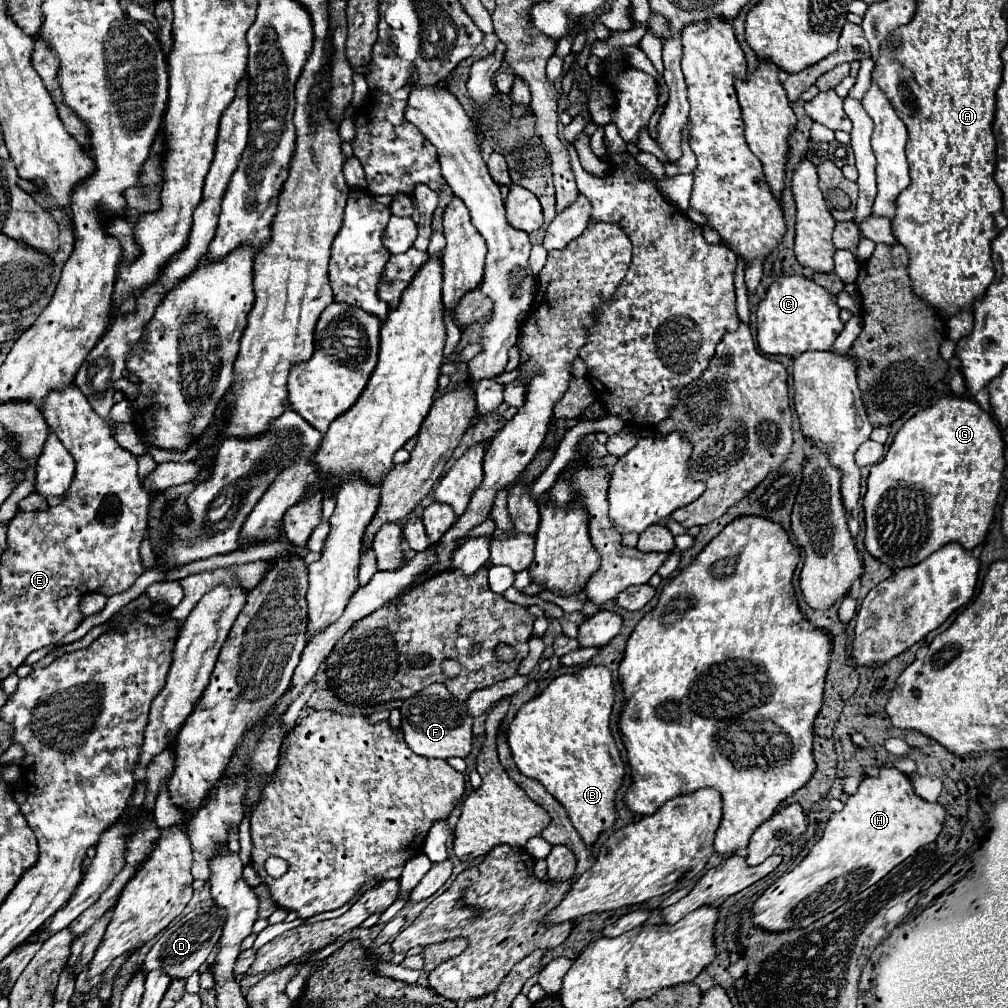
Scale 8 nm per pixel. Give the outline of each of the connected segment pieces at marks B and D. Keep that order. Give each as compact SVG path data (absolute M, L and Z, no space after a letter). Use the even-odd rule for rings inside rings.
M587 666L577 674L563 674L555 678L535 700L529 700L519 708L515 720L507 730L513 760L521 774L539 780L563 804L569 820L587 846L595 844L599 834L615 824L615 794L625 776L625 764L609 730L609 714L613 702L615 692L609 670L605 666Z
M219 906L195 908L187 916L177 918L159 934L157 944L149 950L149 954L145 958L143 970L145 972L161 970L173 978L189 978L195 970L199 970L199 966L207 960L211 950L217 946L221 932L223 932L223 922L225 922L225 910Z

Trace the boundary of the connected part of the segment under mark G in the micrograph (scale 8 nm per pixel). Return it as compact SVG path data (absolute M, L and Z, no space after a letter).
M945 396L935 406L907 420L893 438L885 458L877 462L869 474L867 494L863 498L863 542L867 552L879 562L887 564L891 570L901 570L919 564L949 542L959 542L965 550L979 546L995 518L995 508L1003 486L1003 448L1003 438L993 418L983 412L971 398Z

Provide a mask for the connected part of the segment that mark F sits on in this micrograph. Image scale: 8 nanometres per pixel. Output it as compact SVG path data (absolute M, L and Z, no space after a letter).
M431 684L421 692L407 698L401 706L401 732L405 734L407 746L427 758L465 758L471 752L473 744L473 716L467 712L467 704L459 702L449 694L443 684Z

